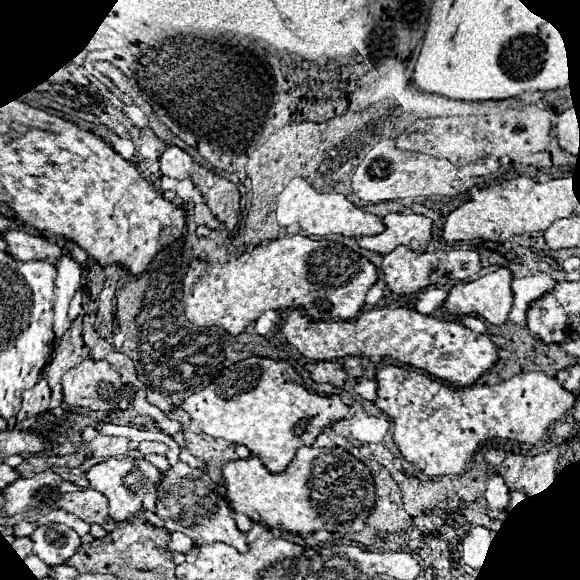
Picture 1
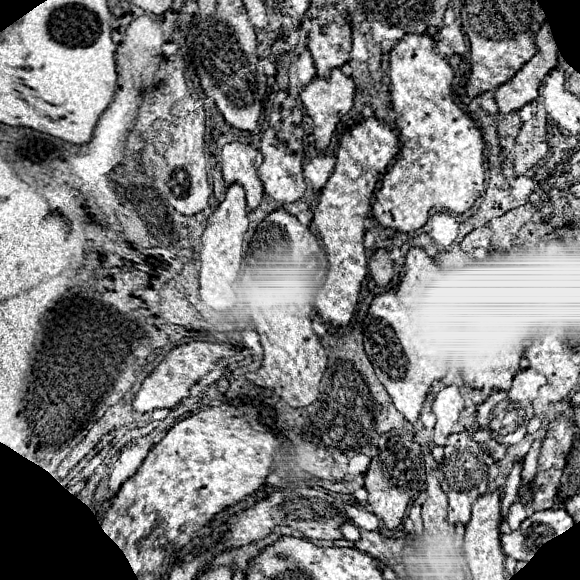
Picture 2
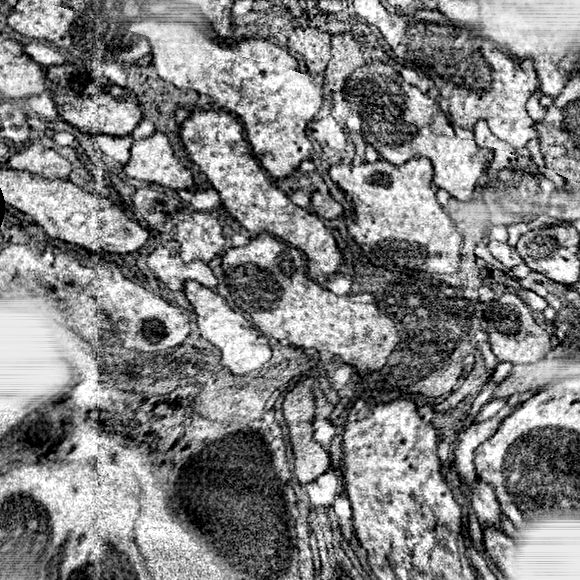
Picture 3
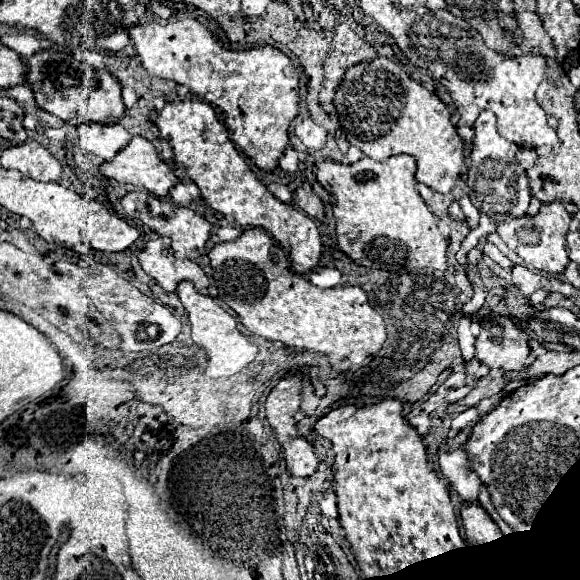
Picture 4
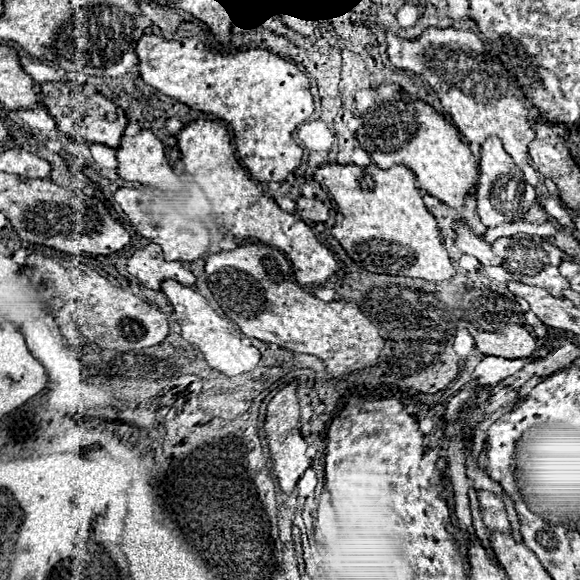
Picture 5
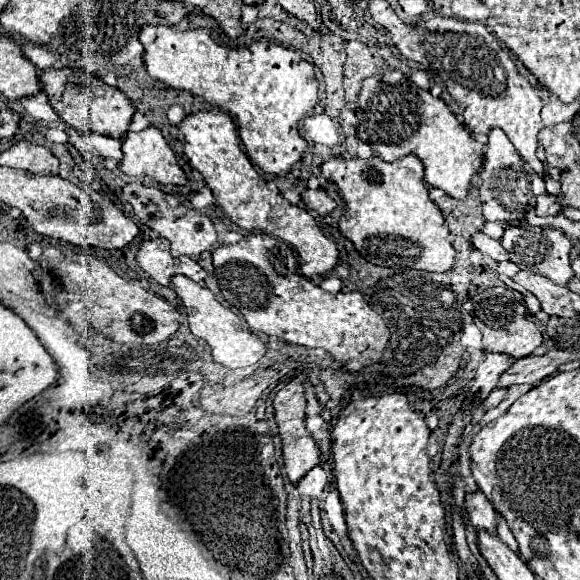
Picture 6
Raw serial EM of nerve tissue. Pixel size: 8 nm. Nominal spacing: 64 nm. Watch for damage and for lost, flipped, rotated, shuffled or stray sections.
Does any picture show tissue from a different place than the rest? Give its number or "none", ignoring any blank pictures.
none

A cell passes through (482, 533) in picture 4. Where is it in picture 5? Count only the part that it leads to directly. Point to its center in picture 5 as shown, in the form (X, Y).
(523, 570)

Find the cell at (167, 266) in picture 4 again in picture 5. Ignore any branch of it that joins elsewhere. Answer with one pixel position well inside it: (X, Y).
(149, 264)

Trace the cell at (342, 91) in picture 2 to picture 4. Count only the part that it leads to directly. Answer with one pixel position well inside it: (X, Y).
(137, 163)

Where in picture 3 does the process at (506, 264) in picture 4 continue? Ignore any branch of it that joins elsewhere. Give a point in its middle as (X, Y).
(503, 252)

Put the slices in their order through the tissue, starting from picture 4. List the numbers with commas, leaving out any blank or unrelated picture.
4, 1, 3, 6, 5, 2

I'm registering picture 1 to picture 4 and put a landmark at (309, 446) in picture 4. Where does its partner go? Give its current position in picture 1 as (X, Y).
(178, 180)

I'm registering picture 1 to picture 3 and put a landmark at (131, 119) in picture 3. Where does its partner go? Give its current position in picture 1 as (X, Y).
(531, 320)

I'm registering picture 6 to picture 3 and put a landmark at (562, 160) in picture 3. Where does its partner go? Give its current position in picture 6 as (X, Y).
(573, 163)

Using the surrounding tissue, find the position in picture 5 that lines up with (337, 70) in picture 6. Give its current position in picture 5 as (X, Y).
(329, 77)

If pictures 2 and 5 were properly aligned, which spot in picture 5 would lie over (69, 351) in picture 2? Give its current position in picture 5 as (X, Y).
(205, 513)

